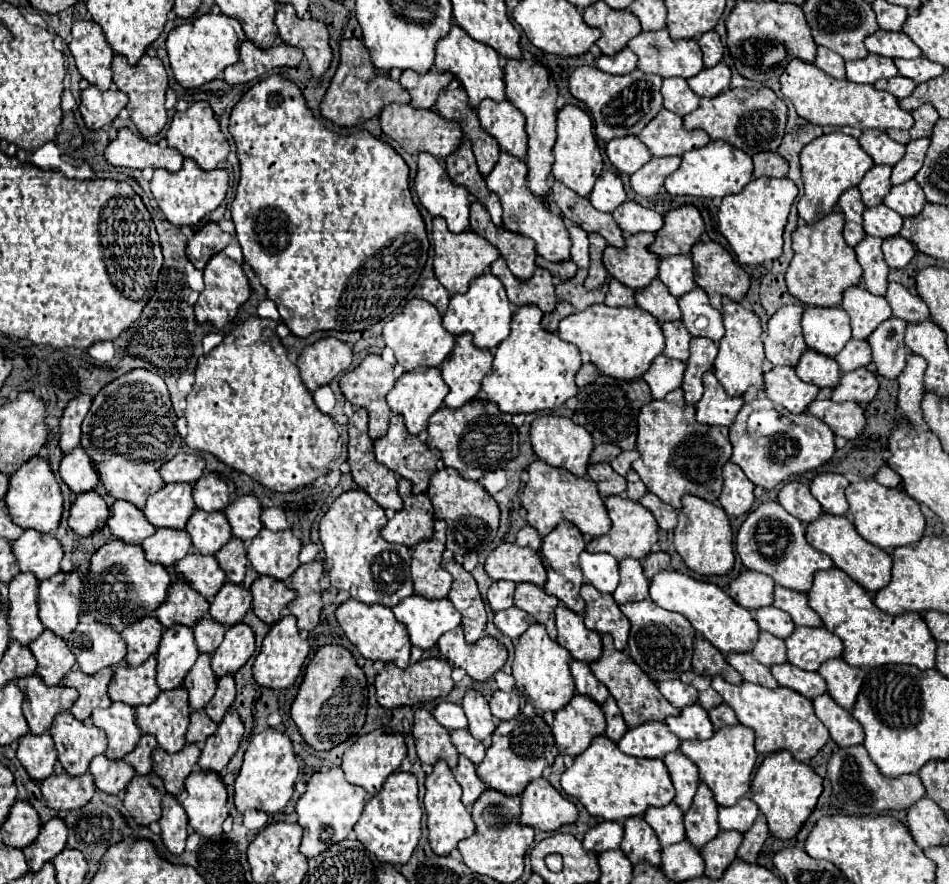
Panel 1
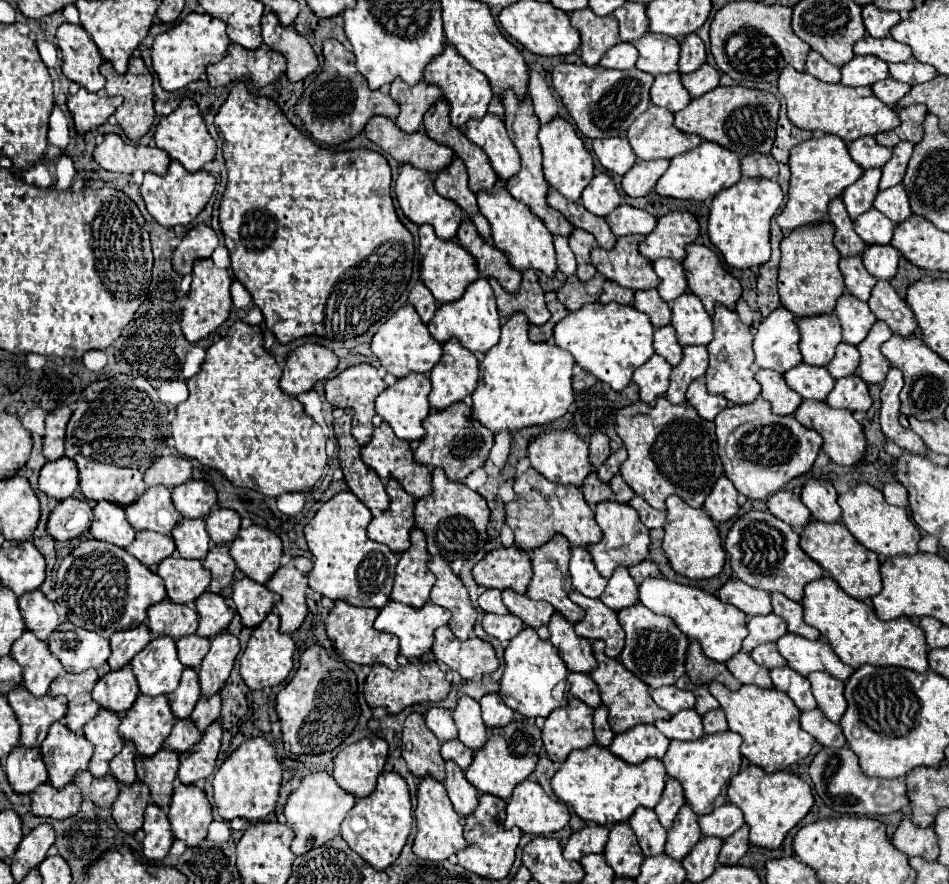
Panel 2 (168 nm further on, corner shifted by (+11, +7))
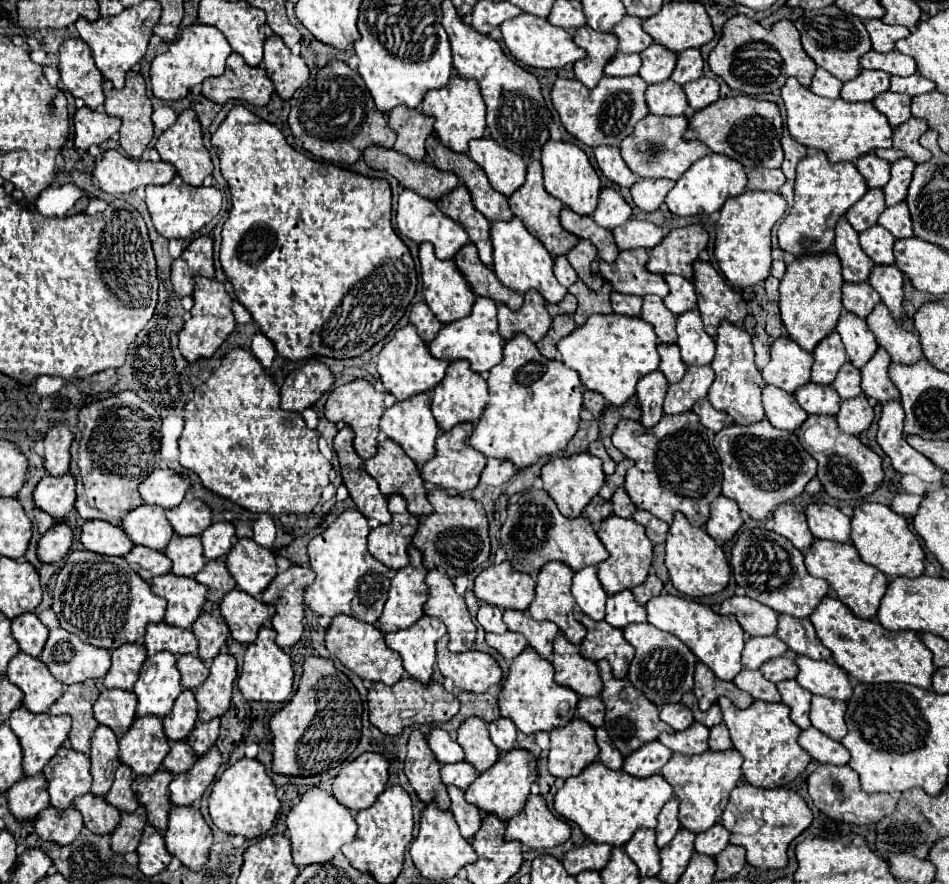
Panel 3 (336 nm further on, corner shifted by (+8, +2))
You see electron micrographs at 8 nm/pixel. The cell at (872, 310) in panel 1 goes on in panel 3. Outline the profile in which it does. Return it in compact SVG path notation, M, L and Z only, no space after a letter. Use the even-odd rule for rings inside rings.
M844 313L836 325L836 331L840 333L842 343L846 345L846 353L850 357L850 363L856 369L862 369L878 349L874 335L868 329L866 321L852 315L852 313Z

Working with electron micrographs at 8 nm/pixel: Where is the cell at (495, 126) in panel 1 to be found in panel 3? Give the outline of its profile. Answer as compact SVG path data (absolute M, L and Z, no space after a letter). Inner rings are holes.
M486 137L470 143L470 159L484 169L490 185L510 197L526 181L526 163L518 155Z

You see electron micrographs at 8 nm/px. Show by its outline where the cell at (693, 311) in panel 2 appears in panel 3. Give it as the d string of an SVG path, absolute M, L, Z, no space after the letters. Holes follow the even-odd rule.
M698 309L678 317L678 347L686 365L710 365L714 359L714 341L704 331Z

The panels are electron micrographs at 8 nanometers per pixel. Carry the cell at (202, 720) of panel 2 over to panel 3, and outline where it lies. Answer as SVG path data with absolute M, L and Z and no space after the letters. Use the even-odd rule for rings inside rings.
M210 719L206 723L196 725L196 729L188 737L188 743L196 757L202 757L204 753L208 753L208 749L218 739L218 729L220 729L220 719Z

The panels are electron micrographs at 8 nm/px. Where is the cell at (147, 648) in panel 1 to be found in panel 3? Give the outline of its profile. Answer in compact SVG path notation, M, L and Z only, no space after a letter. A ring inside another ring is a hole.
M124 643L112 653L112 667L104 677L104 685L108 689L132 691L132 685L138 681L144 661L146 649L140 643Z

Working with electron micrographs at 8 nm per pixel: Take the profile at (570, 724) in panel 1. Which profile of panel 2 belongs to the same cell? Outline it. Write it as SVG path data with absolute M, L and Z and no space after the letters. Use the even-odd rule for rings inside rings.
M571 698L565 708L557 708L545 718L543 744L553 762L563 762L571 750L587 748L593 742L593 708L581 700Z

